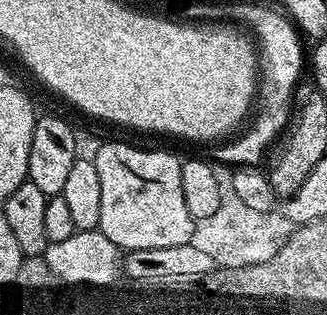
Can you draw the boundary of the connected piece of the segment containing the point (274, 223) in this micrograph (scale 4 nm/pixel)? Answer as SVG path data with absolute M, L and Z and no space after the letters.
M220 211L217 215L209 215L208 218L197 221L190 243L197 251L204 252L209 259L213 259L216 266L220 267L253 266L272 259L282 241L290 238L295 228L291 220L277 211L227 212Z

